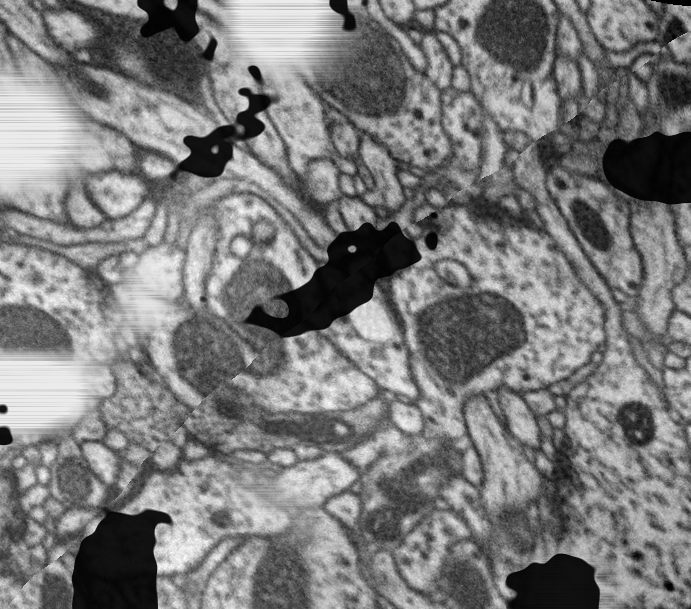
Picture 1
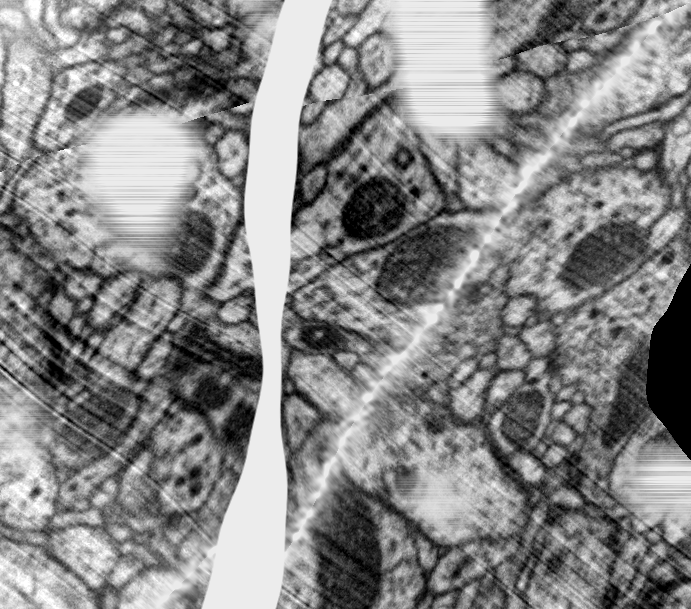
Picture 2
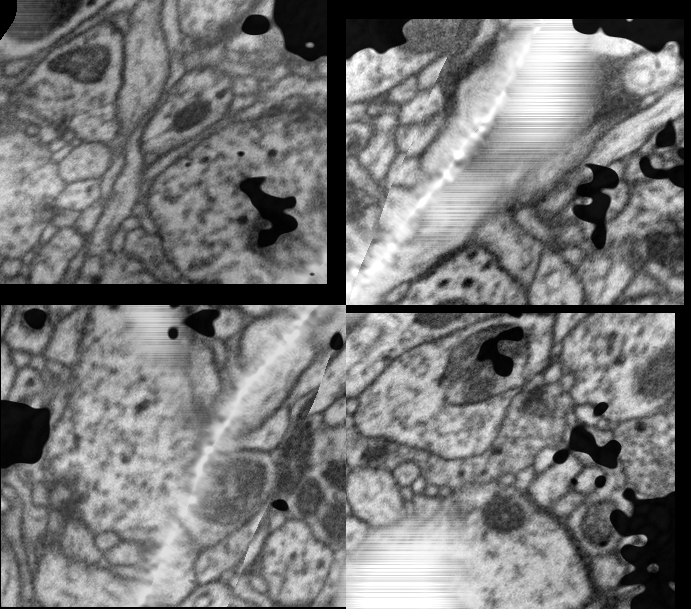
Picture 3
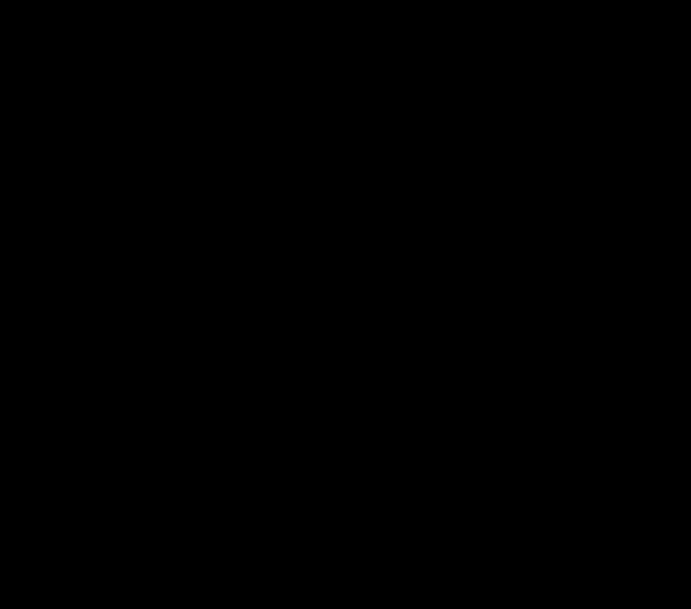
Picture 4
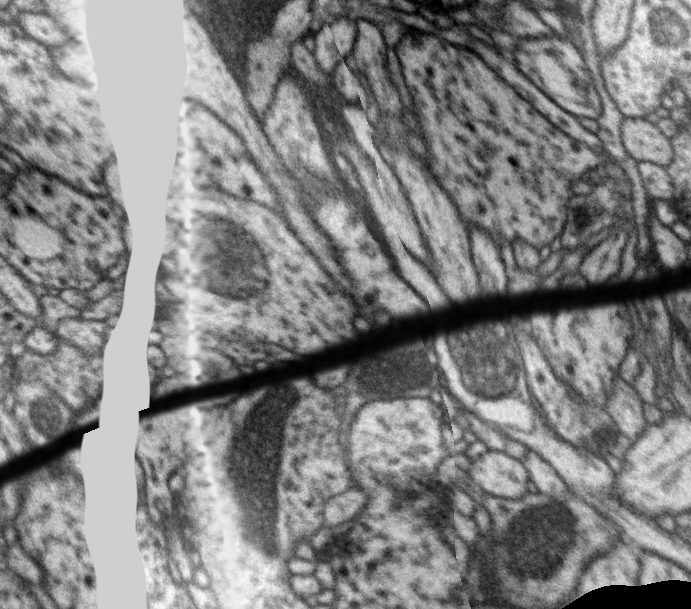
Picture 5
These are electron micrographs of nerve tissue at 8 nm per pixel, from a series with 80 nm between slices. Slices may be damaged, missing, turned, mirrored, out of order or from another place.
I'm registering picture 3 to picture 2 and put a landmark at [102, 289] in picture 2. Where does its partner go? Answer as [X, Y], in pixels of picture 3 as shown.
[246, 336]

